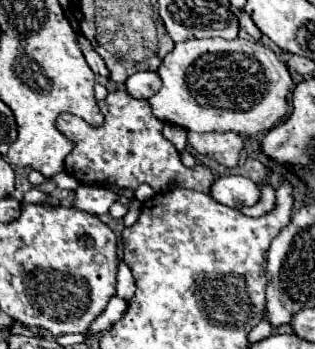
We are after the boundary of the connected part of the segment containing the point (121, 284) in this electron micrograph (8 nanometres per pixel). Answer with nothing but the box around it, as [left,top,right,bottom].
[118,261,136,303]

